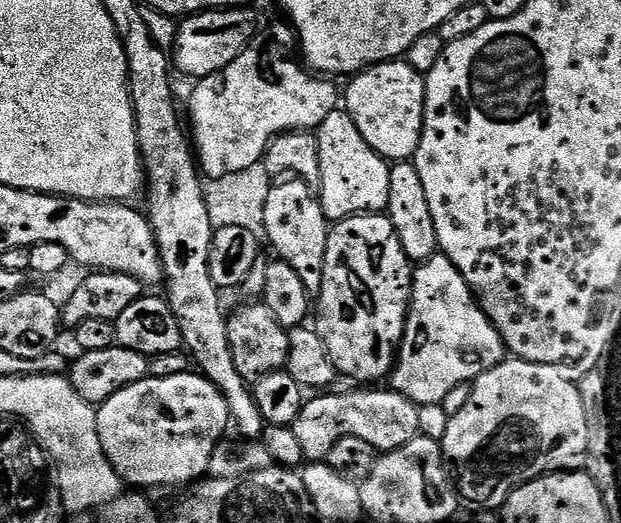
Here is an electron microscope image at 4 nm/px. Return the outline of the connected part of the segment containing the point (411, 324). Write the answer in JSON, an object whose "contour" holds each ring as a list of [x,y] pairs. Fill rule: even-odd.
{"contour":[[[433,253],[415,268],[412,280],[412,300],[408,320],[396,356],[396,366],[390,376],[391,390],[404,395],[411,403],[443,403],[446,393],[459,383],[474,381],[484,371],[498,366],[506,355],[506,342],[496,323],[478,302],[463,272],[444,253]]]}

